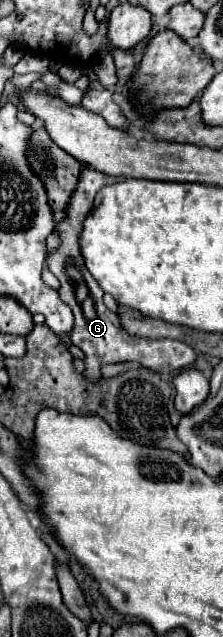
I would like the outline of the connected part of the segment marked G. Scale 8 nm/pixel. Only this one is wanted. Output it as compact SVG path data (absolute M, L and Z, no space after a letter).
M88 165L82 167L78 185L76 185L72 199L70 199L66 211L64 211L64 217L60 221L56 221L56 225L54 225L54 233L60 237L60 247L50 251L48 257L46 257L46 267L60 281L58 295L62 297L62 301L74 313L74 327L66 335L72 341L72 345L82 349L84 363L86 363L84 379L90 381L90 383L98 383L102 379L100 369L102 369L102 365L108 365L108 363L134 361L140 367L146 367L146 369L152 369L152 371L158 371L158 373L172 373L172 371L180 371L184 367L194 365L194 361L198 359L198 353L194 353L194 349L188 347L182 341L172 341L172 339L152 341L152 339L138 339L138 337L132 337L132 335L124 335L124 331L120 329L120 323L118 323L118 315L104 305L104 301L102 301L104 291L100 289L98 281L86 269L82 249L80 249L80 235L82 235L82 229L84 229L82 223L90 215L90 211L94 209L96 193L102 187L112 185L116 181L120 181L120 177L112 179L110 175L100 173L100 171L96 171Z

